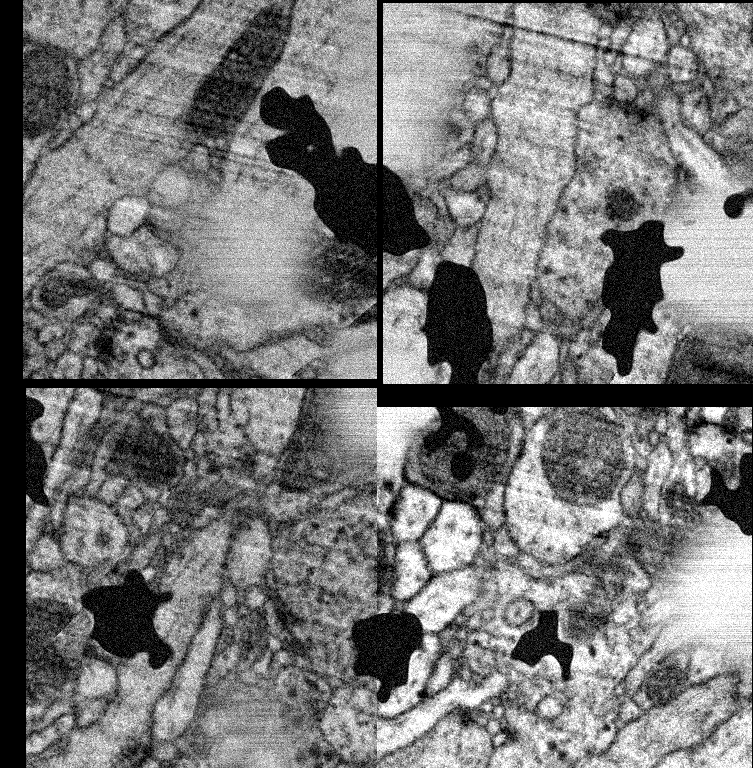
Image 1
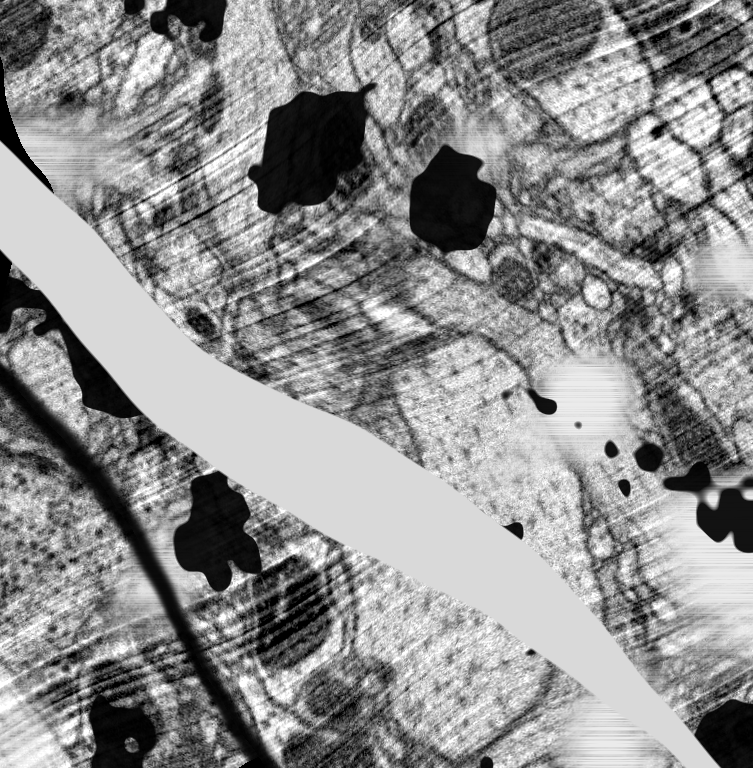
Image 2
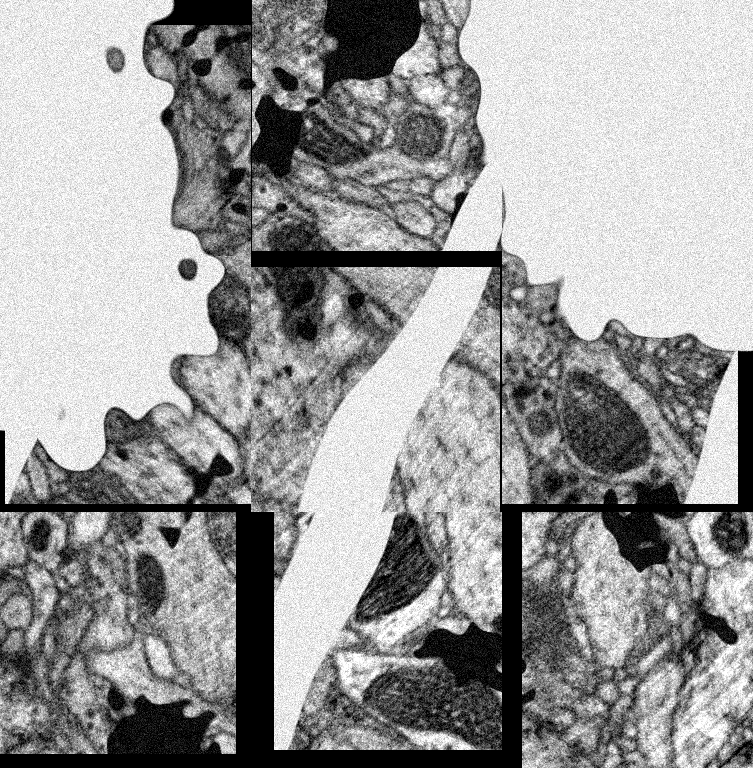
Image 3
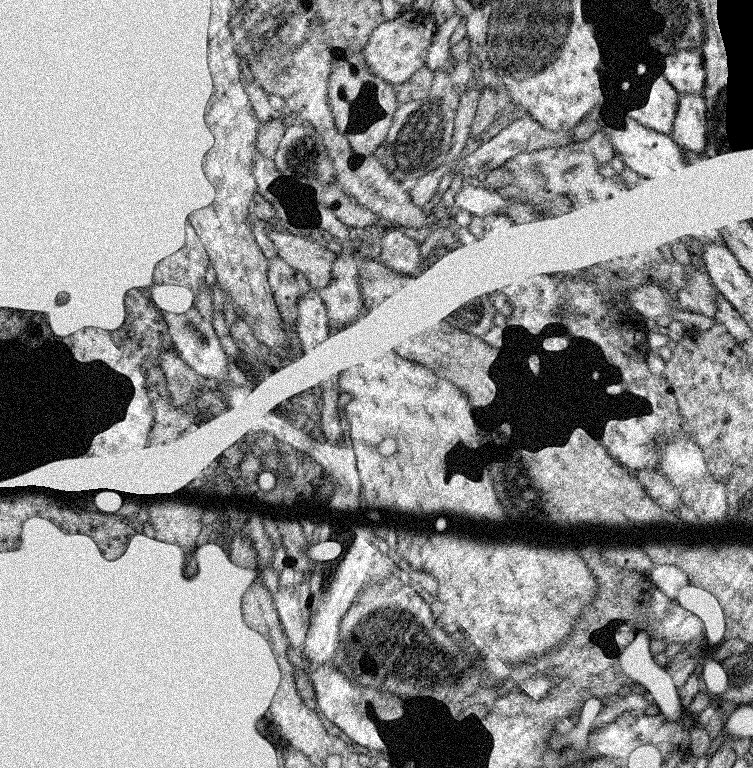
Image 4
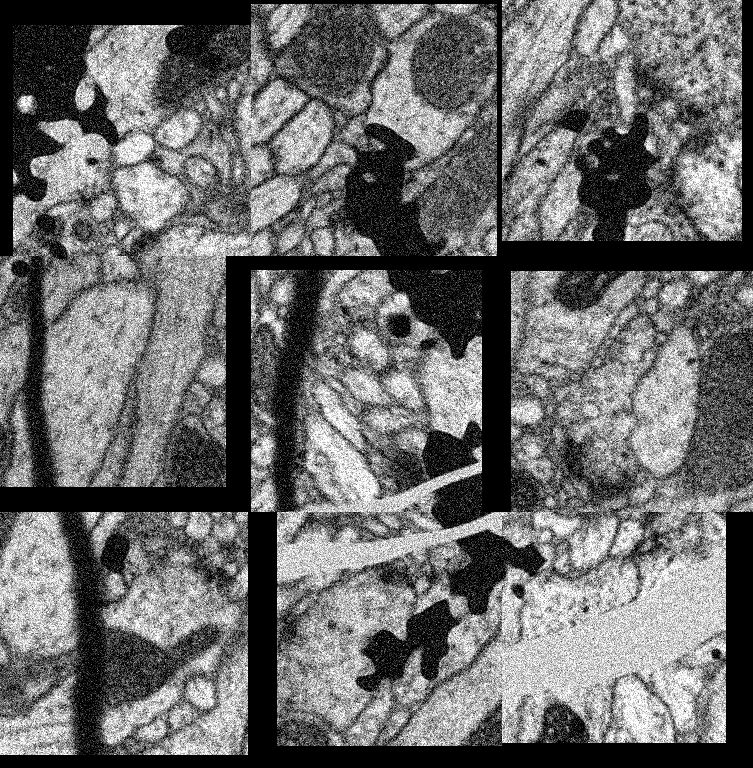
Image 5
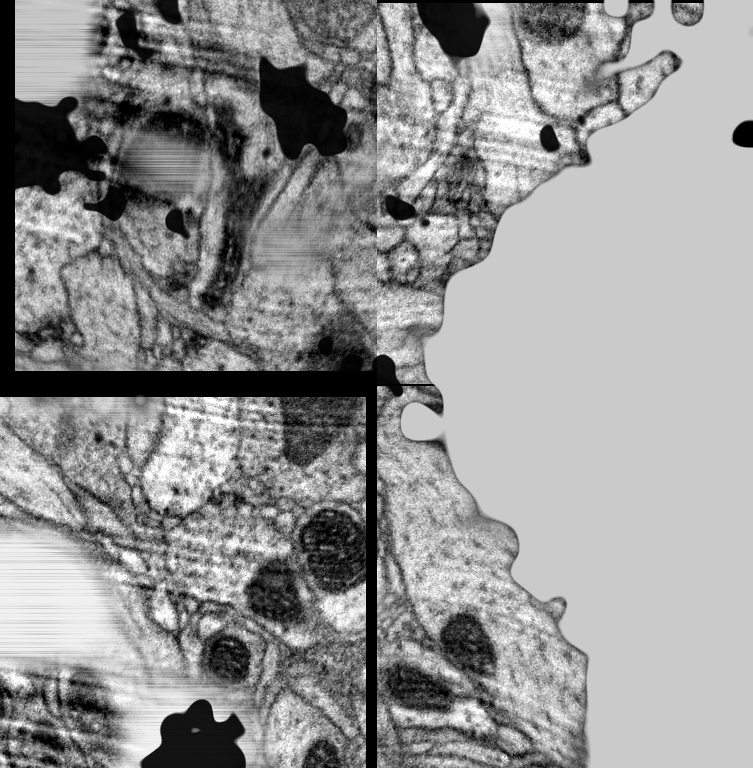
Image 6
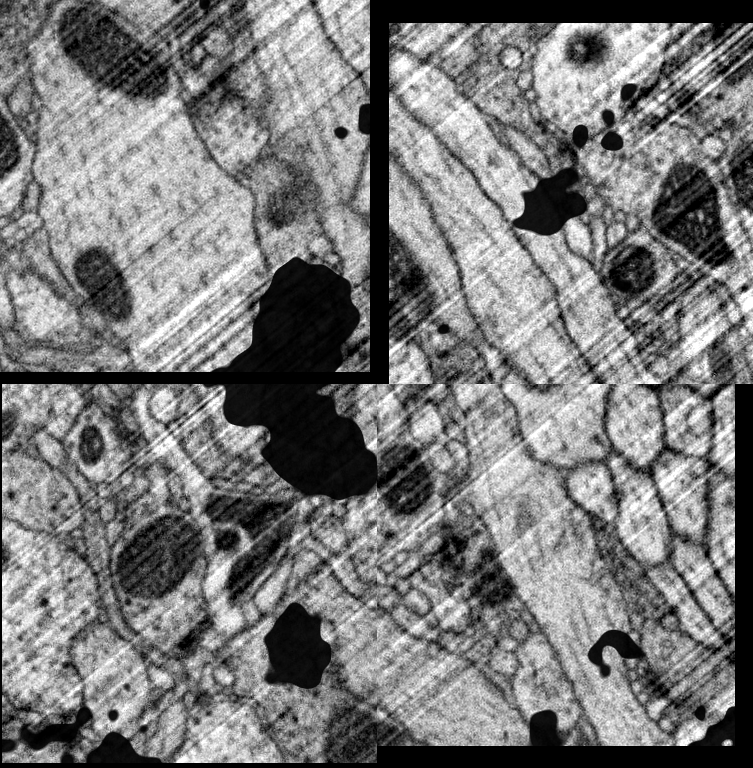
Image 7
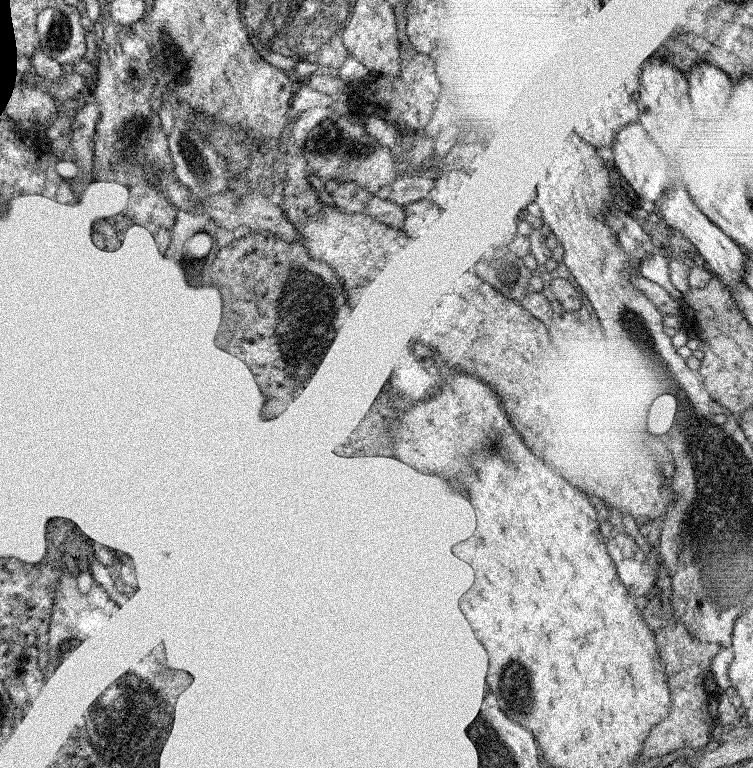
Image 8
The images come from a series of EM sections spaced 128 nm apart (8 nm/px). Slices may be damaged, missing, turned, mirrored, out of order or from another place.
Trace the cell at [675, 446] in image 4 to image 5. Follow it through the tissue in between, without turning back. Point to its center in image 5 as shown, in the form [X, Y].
[360, 737]

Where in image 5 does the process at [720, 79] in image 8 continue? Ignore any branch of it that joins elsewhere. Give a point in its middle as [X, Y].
[277, 102]

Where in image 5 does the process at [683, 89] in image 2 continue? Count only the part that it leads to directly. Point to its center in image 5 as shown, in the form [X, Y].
[299, 145]

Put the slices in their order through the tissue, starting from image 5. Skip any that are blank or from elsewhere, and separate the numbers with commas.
5, 1, 4, 2, 3, 8, 6, 7

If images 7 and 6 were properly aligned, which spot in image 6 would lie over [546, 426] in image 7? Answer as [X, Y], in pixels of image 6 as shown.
[552, 64]

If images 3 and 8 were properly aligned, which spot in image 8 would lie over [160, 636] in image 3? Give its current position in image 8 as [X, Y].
[186, 132]

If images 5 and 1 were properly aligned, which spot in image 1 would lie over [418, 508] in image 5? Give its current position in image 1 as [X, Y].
[468, 227]

